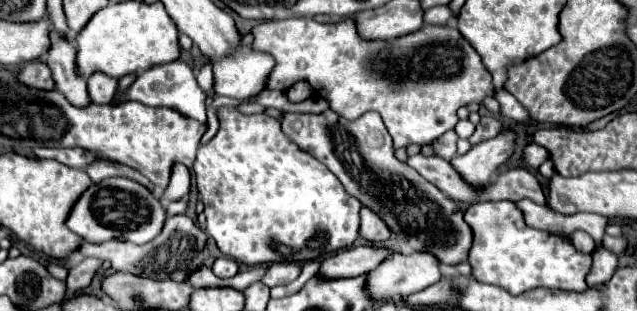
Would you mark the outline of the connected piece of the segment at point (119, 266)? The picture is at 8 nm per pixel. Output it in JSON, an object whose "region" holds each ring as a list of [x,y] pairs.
{"region":[[[173,215],[167,219],[167,227],[163,227],[163,231],[145,245],[133,245],[127,241],[107,241],[101,245],[93,245],[93,243],[83,243],[79,247],[79,253],[83,253],[83,257],[97,257],[101,261],[109,261],[113,271],[127,271],[133,275],[141,275],[141,277],[149,277],[153,281],[187,281],[187,277],[191,273],[195,273],[197,269],[201,269],[205,265],[205,245],[207,245],[207,233],[187,215]]]}

